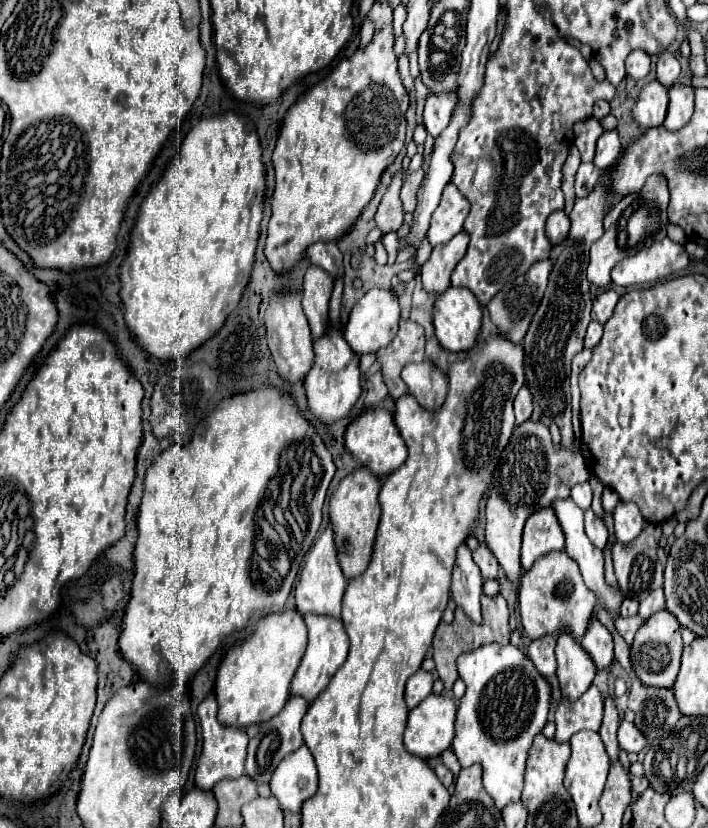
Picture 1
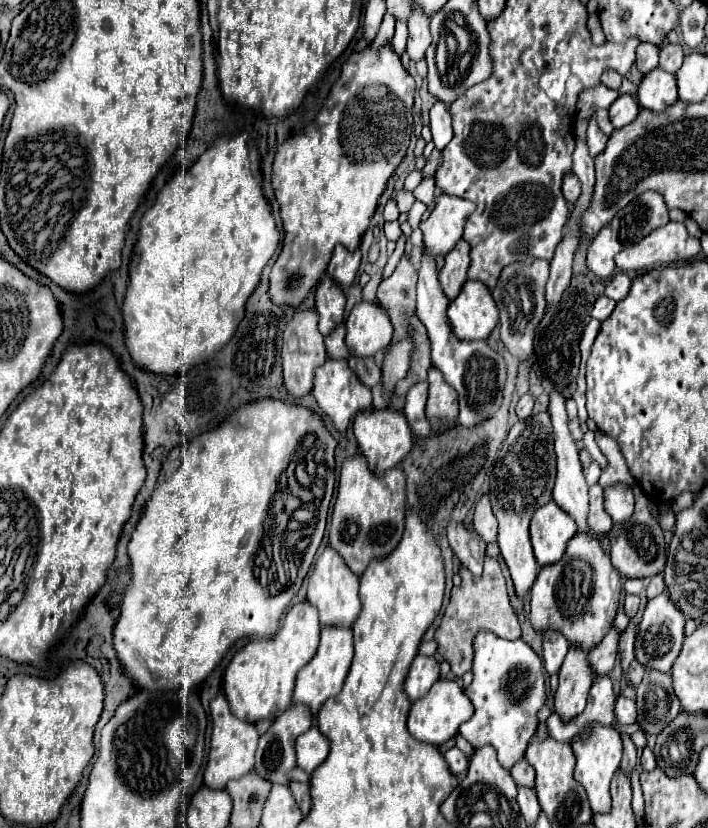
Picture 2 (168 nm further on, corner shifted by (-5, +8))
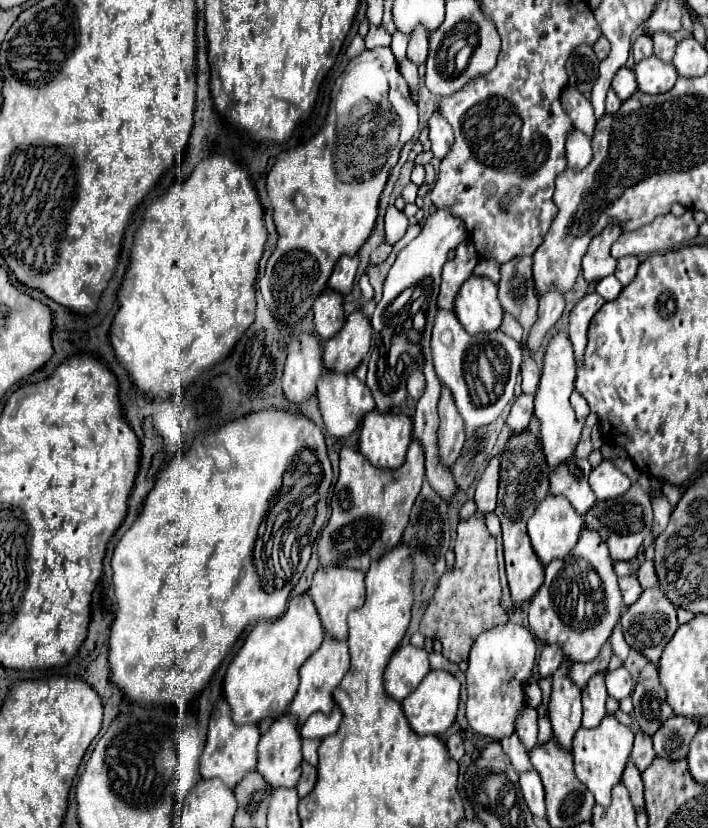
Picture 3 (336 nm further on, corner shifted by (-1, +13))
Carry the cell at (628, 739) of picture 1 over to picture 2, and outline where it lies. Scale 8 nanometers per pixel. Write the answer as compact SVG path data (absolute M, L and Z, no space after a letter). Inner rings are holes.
M617 697L615 703L615 717L621 725L633 725L637 723L637 709L635 709L635 701L627 699L627 697Z

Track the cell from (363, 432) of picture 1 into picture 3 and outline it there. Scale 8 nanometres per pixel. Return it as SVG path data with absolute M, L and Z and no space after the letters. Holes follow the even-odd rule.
M369 412L363 418L361 424L361 436L359 436L359 452L375 466L383 470L397 470L405 462L407 448L413 440L413 422L409 416L401 414L391 414L391 412Z

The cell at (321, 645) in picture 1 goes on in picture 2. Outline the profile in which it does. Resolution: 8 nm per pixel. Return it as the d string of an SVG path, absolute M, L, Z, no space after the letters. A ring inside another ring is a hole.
M325 625L321 629L321 641L319 641L319 649L317 649L315 657L297 673L293 703L303 703L311 709L313 715L317 715L323 701L327 701L329 697L333 697L341 691L343 681L349 671L349 665L351 665L351 659L353 659L353 633L351 633L351 629Z

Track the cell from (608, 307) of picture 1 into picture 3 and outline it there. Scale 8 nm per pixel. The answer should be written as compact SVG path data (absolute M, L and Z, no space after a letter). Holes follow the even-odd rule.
M623 256L617 260L617 270L615 270L615 276L621 280L621 284L629 284L635 274L637 274L637 268L639 268L641 260L635 258L635 256Z

